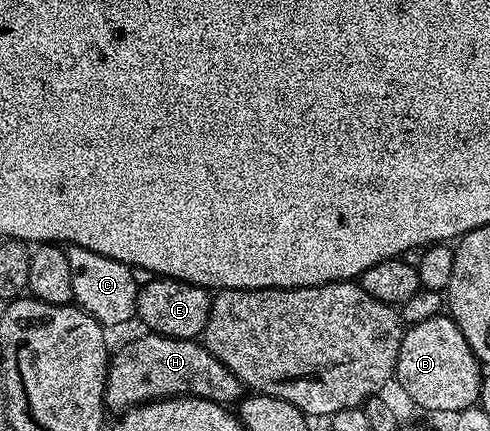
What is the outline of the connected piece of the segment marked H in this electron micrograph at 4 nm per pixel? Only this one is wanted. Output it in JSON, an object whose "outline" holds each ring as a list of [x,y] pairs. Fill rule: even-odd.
{"outline":[[[152,332],[129,342],[109,359],[105,381],[106,411],[124,412],[134,406],[156,402],[158,398],[206,398],[222,404],[236,404],[243,397],[239,376],[235,376],[200,341],[192,338],[168,338]]]}

